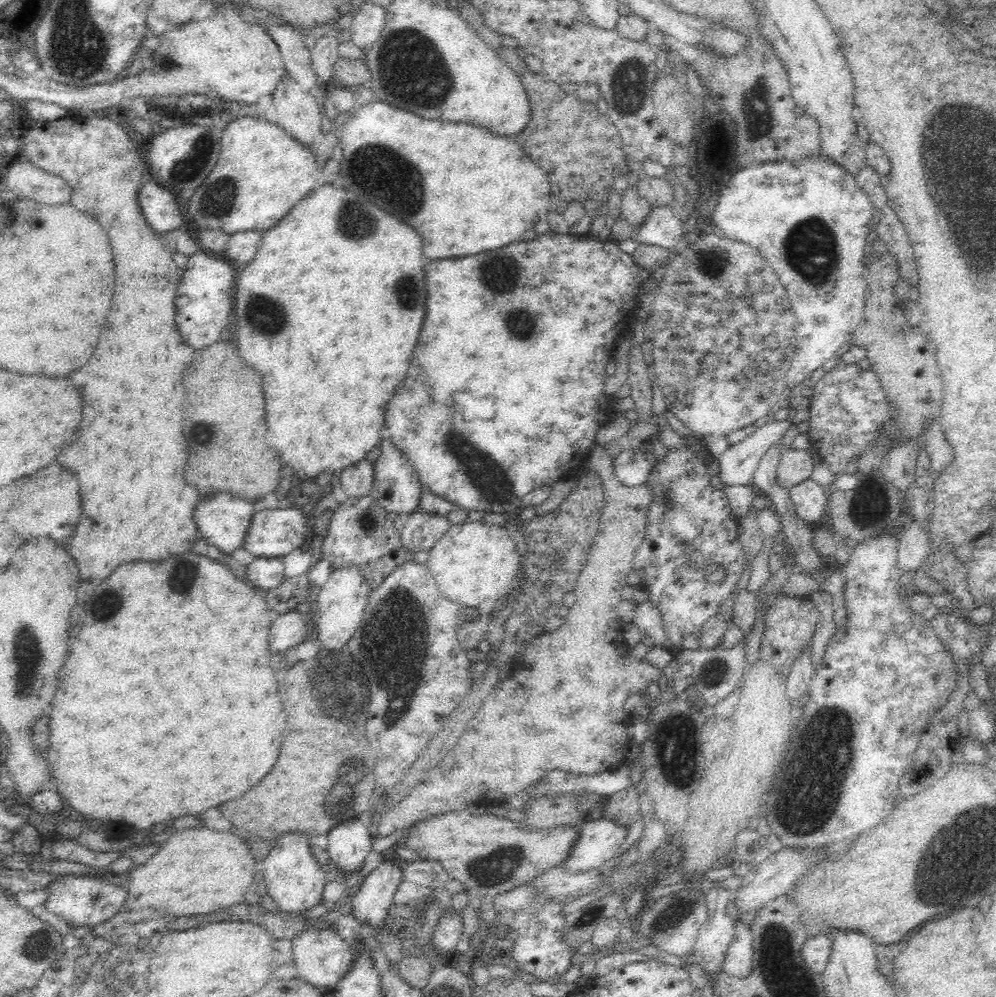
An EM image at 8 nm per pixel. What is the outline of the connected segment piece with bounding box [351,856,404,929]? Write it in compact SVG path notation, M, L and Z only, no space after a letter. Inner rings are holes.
M383 856L351 900L354 919L361 920L362 925L371 924L371 929L385 925L396 888L404 880L403 866L399 858Z

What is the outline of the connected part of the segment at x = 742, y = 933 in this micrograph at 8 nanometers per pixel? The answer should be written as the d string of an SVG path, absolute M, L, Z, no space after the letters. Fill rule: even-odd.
M739 919L734 921L734 936L727 948L723 972L736 978L746 978L752 972L753 934Z

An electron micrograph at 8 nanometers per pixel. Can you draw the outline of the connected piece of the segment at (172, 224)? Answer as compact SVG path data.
M151 174L143 178L139 186L138 204L146 222L156 234L181 228L187 220L172 192L160 186Z

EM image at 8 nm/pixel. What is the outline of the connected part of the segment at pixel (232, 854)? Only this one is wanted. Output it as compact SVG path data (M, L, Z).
M208 828L176 832L164 842L158 854L144 864L144 868L131 868L130 880L126 883L127 897L121 911L153 908L170 916L210 914L220 910L220 906L243 902L259 867L260 864L252 860L248 846L230 832L214 832Z

